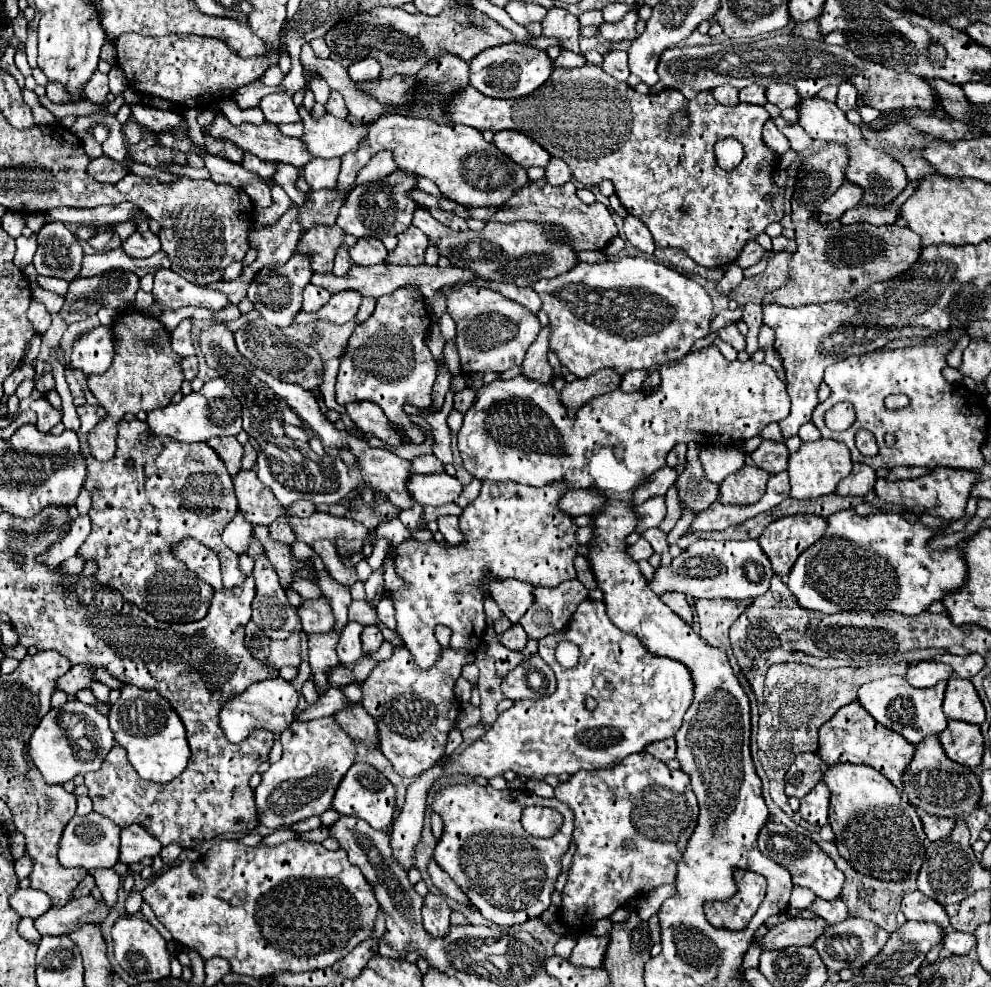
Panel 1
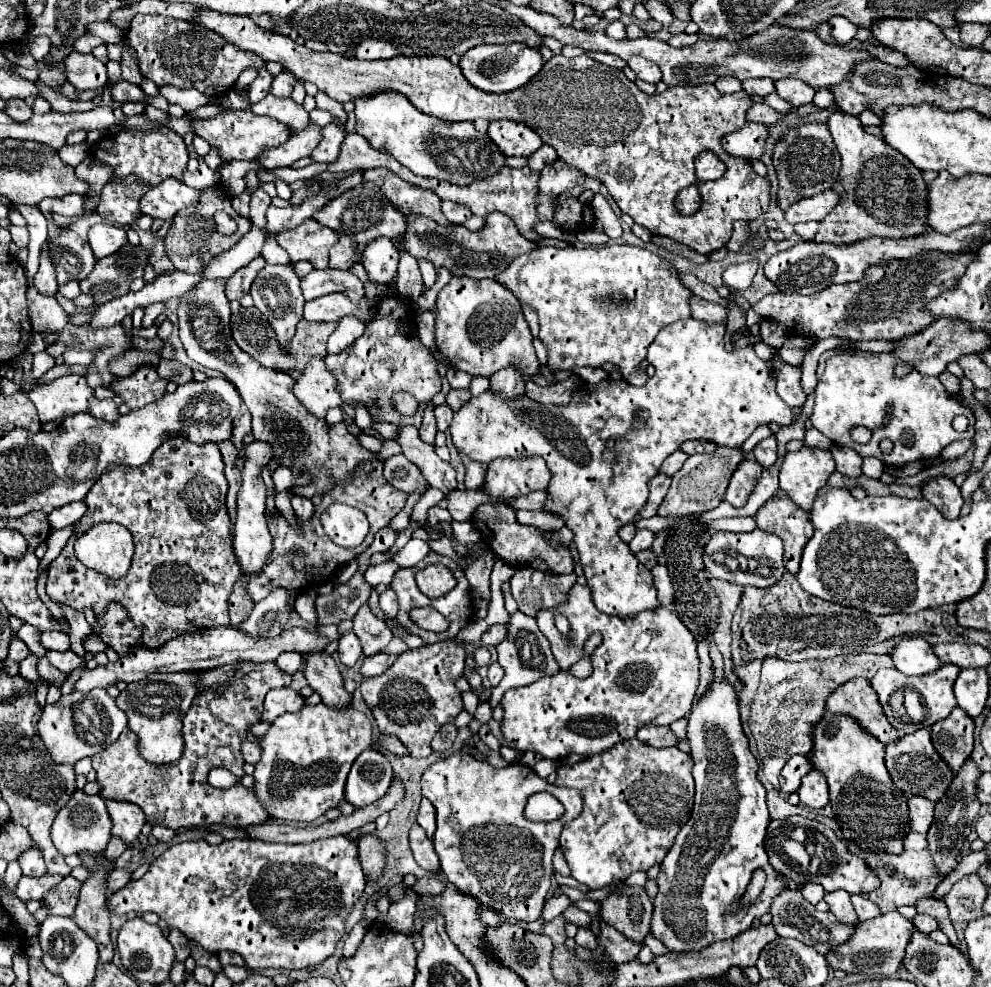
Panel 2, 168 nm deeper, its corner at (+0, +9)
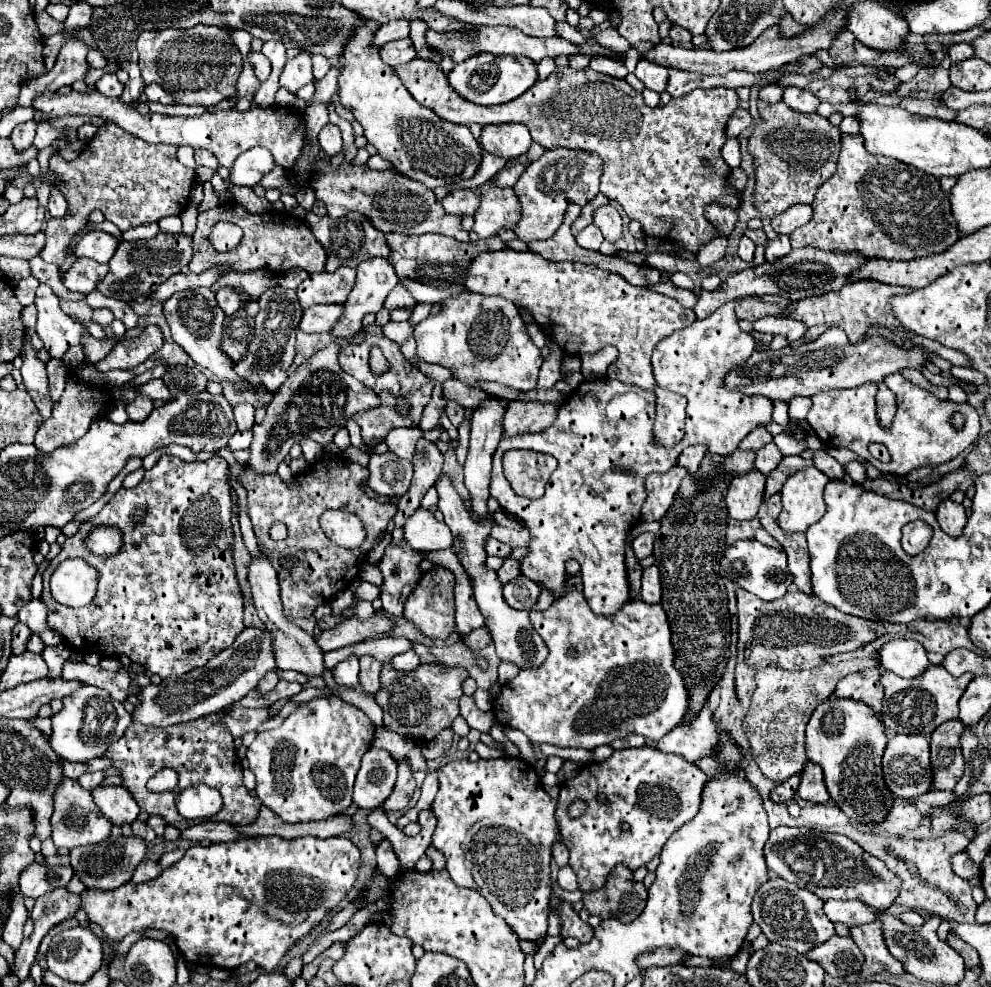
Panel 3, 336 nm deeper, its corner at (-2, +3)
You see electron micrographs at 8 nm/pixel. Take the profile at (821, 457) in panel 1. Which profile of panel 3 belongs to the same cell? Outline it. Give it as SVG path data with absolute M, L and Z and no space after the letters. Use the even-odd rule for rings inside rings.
M808 466L786 480L782 488L784 506L778 514L778 526L786 534L806 532L814 522L822 518L822 514L826 512L822 492L828 480L830 478L816 466Z

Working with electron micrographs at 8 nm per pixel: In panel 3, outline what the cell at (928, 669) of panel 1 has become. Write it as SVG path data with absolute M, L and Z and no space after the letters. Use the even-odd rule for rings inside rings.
M896 638L886 642L878 652L880 666L902 676L902 678L916 678L928 668L926 650L920 642L908 638Z

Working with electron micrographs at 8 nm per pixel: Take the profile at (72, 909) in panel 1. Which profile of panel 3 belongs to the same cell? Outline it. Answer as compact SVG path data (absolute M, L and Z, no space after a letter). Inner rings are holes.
M146 858L146 860L142 860L140 866L136 868L136 872L134 872L134 876L132 876L132 882L134 882L134 884L140 884L140 882L146 882L146 880L152 880L152 878L156 878L160 872L162 872L162 866L158 864L158 860Z

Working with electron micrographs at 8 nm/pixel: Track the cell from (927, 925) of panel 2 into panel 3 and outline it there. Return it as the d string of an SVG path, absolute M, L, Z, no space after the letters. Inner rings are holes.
M906 910L906 912L902 912L898 918L900 918L904 924L908 924L908 926L922 926L922 924L926 922L916 910Z

